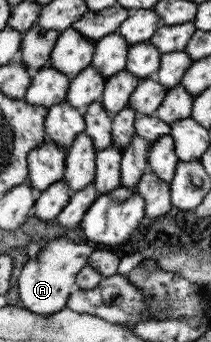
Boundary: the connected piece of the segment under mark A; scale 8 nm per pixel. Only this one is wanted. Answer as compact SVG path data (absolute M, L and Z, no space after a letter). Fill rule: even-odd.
M61 237L49 240L35 258L29 258L23 264L19 272L17 294L21 306L37 316L49 316L53 312L59 312L65 306L69 294L76 288L77 271L87 264L87 258L94 250L95 246L86 242L74 243Z

